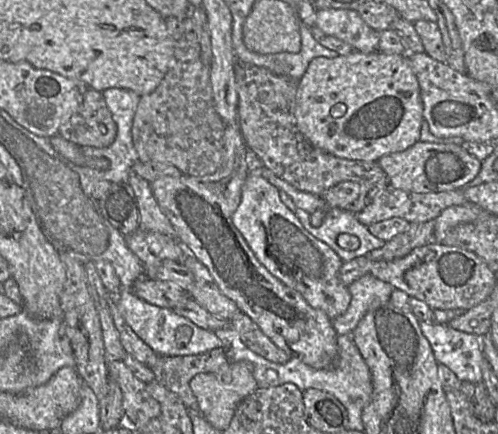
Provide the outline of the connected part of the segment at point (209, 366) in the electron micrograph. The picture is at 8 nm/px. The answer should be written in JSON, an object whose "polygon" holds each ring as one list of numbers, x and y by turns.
{"polygon":[[222,348,187,356,158,356,151,366,154,378,192,410,197,410,197,399,191,390,190,381,199,373,212,373,228,362]]}

